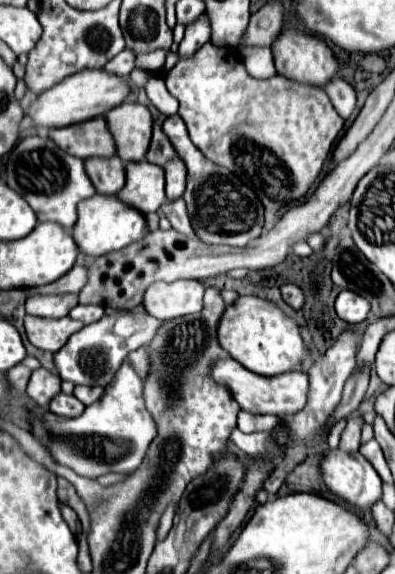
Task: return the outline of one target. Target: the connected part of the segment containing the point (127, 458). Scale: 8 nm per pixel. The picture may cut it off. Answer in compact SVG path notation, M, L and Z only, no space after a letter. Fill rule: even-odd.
M124 362L112 382L106 386L104 396L88 406L78 418L58 418L50 410L42 410L36 404L28 404L32 420L28 430L42 442L42 446L52 454L52 458L72 468L84 478L98 478L108 472L134 472L142 458L146 456L146 446L154 440L156 426L144 408L142 400L142 378L136 374L130 362ZM42 414L42 418L40 418ZM50 436L50 440L48 440ZM96 440L98 440L98 458L96 458Z

